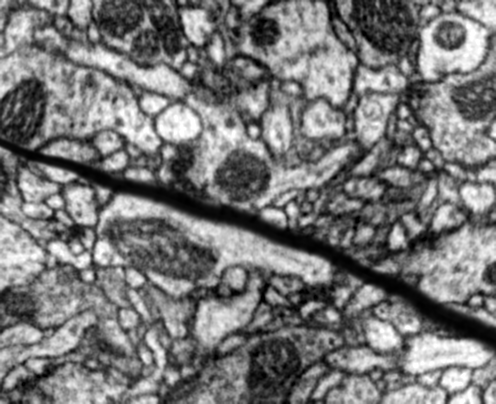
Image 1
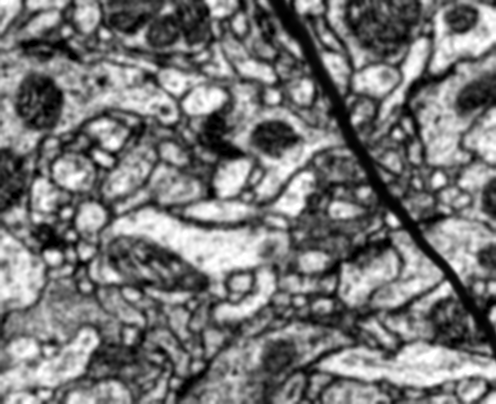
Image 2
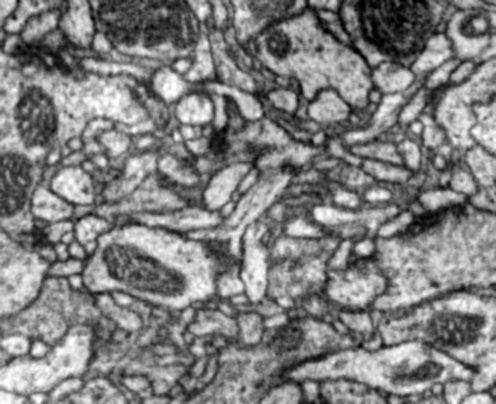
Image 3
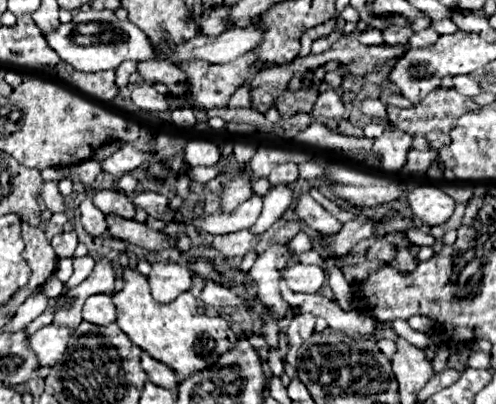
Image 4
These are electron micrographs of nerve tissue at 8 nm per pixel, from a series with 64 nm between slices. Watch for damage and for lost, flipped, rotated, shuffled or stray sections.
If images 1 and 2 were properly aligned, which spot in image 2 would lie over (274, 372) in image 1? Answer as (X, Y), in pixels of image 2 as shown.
(275, 367)

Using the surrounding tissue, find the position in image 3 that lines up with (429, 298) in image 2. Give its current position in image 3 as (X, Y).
(424, 304)

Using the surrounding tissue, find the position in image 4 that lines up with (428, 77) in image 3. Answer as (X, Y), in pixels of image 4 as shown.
(66, 309)

